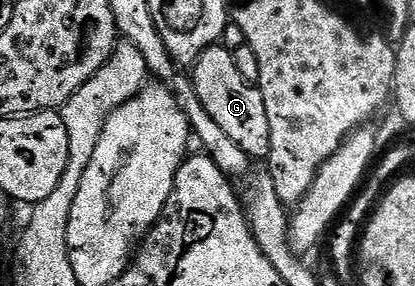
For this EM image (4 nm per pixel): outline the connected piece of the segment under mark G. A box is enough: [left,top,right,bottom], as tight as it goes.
[189,43,271,158]

